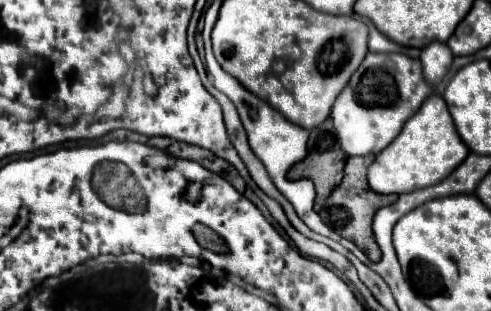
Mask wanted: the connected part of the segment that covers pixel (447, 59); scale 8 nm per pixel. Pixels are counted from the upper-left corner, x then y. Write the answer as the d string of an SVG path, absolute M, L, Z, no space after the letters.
M432 42L422 50L420 62L422 62L422 70L424 70L424 76L430 82L430 86L436 86L444 78L448 66L452 64L452 58L454 56L452 56L450 48L442 42Z

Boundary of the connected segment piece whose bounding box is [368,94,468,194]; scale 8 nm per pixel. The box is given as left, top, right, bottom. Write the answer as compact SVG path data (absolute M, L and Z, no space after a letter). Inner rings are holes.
M432 94L424 100L420 110L404 124L402 132L376 154L368 168L368 184L378 194L404 194L418 188L426 188L444 180L464 158L468 156L466 144L462 144L446 102L440 94Z

